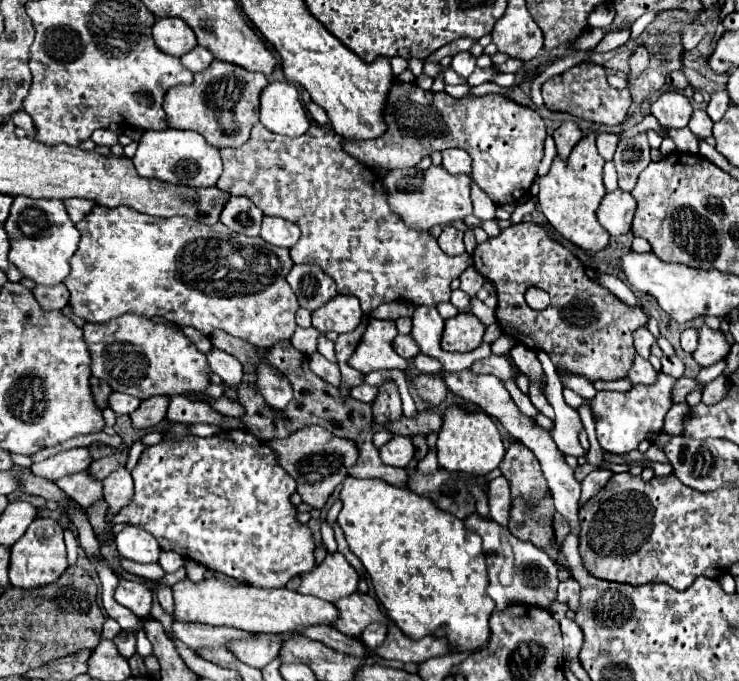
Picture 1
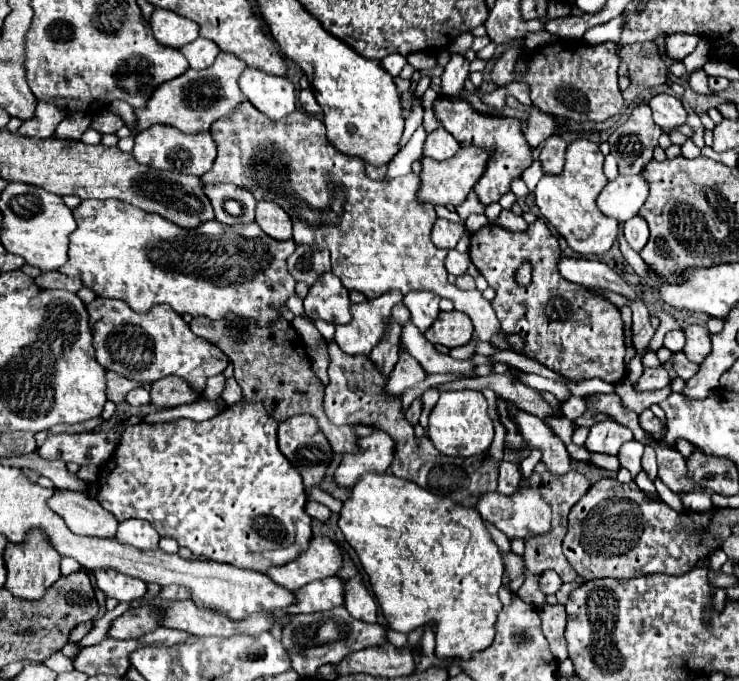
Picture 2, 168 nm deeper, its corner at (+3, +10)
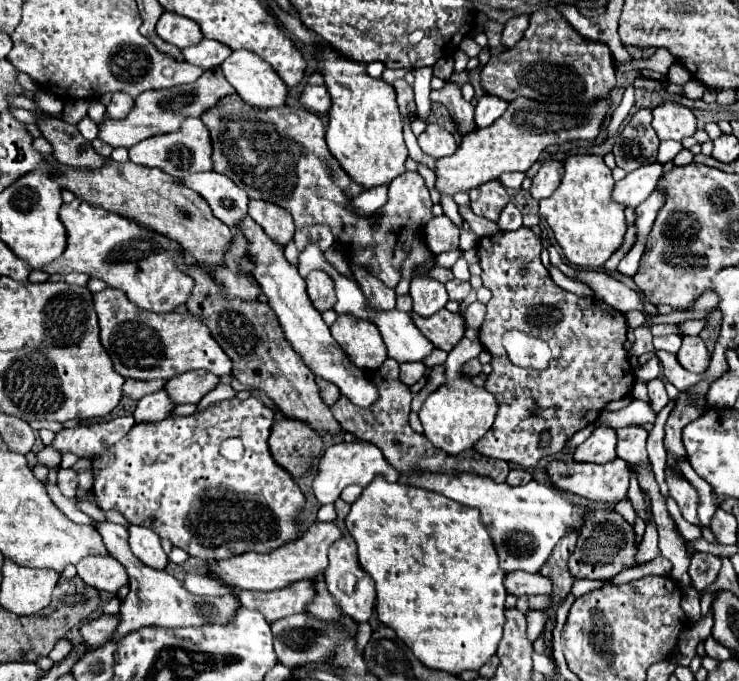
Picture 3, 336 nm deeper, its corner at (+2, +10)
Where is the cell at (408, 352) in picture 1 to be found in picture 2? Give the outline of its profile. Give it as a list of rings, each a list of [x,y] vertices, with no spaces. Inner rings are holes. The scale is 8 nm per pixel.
[[[400,350],[400,360],[390,374],[388,390],[392,394],[402,394],[406,388],[414,386],[416,382],[422,382],[424,378],[426,378],[426,372],[422,370],[422,366],[410,354]]]

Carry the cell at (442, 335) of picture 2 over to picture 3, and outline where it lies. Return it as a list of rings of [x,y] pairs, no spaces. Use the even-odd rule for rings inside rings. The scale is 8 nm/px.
[[[439,310],[431,318],[419,318],[417,314],[411,314],[415,326],[421,330],[421,334],[435,344],[435,348],[441,348],[445,352],[451,352],[455,344],[465,338],[465,320],[461,314],[453,314],[449,310]]]

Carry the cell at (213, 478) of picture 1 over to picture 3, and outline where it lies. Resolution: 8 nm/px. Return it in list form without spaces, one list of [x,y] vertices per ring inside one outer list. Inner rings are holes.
[[[251,396],[247,400],[239,400],[239,398],[223,400],[223,402],[215,404],[213,408],[197,410],[195,414],[183,416],[183,418],[165,418],[165,420],[153,422],[153,424],[135,424],[115,446],[111,446],[111,450],[107,450],[107,454],[101,454],[99,458],[93,460],[93,474],[95,474],[93,492],[95,492],[97,504],[103,510],[121,512],[129,524],[139,524],[139,526],[155,530],[161,538],[169,538],[173,542],[173,546],[183,548],[189,556],[195,556],[195,558],[205,560],[205,562],[229,560],[229,558],[233,558],[237,554],[243,554],[243,552],[267,554],[275,548],[281,548],[281,546],[293,542],[299,534],[297,516],[301,514],[301,510],[305,506],[305,494],[295,484],[293,476],[287,470],[283,470],[271,456],[267,440],[271,436],[273,422],[275,422],[275,412],[271,408],[267,408],[259,398]]]

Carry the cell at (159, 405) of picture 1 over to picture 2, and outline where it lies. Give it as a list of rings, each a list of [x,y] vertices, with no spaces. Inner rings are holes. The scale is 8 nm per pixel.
[[[160,378],[158,382],[150,386],[150,396],[156,408],[166,410],[166,408],[182,406],[182,404],[192,404],[202,394],[194,394],[194,390],[190,390],[190,386],[182,382],[182,378]]]

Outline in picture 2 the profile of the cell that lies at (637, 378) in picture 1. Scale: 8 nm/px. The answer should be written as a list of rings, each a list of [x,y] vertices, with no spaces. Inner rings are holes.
[[[658,366],[658,368],[644,368],[644,374],[640,376],[640,380],[634,384],[636,392],[646,392],[646,390],[662,390],[664,386],[670,384],[670,376],[668,372]]]

